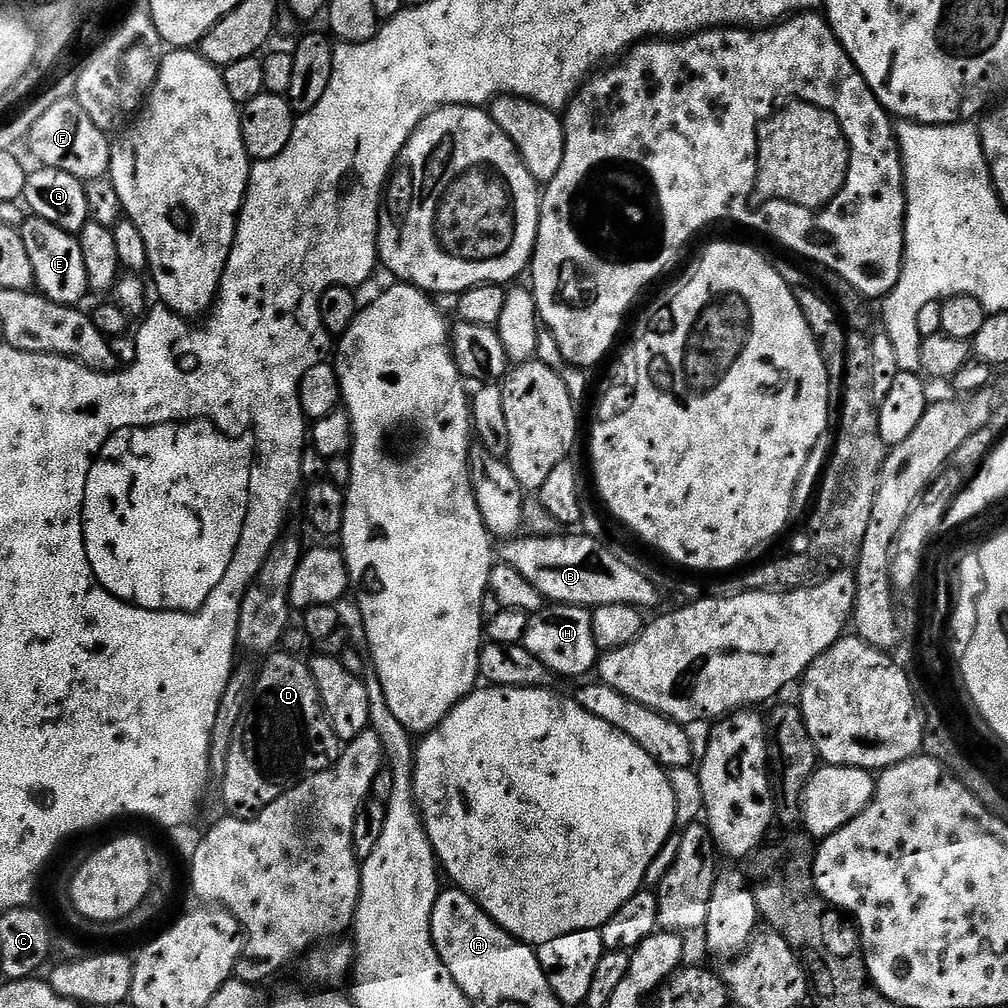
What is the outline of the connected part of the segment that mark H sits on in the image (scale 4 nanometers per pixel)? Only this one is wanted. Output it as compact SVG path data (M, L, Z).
M550 604L533 613L526 626L526 634L522 641L526 650L539 658L555 675L580 676L588 670L595 669L600 657L600 649L594 642L592 613L583 605L576 604Z

